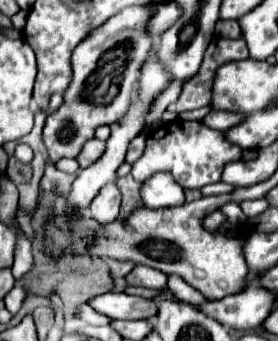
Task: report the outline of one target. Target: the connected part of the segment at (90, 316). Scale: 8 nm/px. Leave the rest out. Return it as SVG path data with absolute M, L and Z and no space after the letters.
M81 305L79 317L81 317L83 321L91 323L91 325L109 325L109 323L111 323L111 319L109 319L107 315L103 315L103 313L99 313L99 311L87 307L87 305Z

